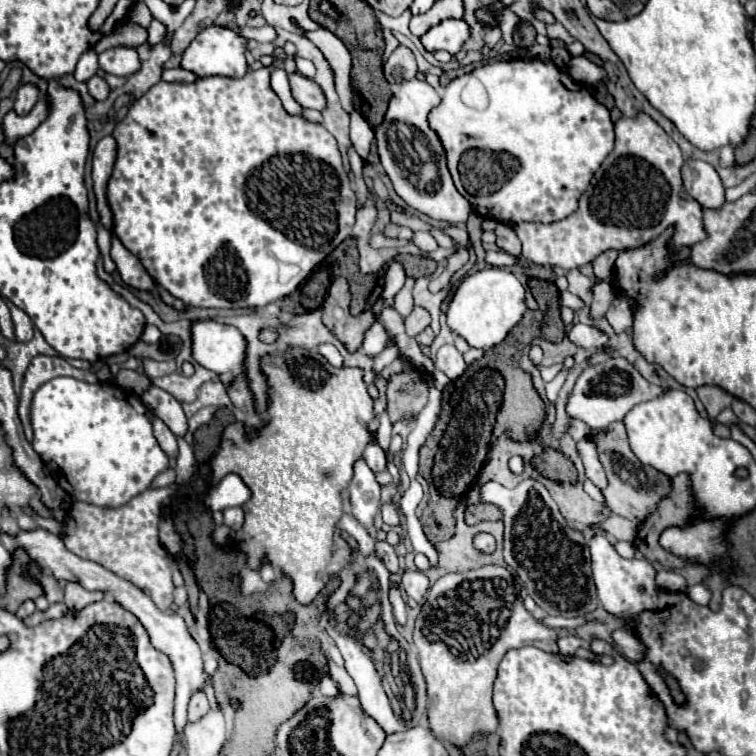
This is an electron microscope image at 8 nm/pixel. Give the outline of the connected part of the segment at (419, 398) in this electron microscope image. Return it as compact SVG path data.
M408 367L408 373L392 377L388 383L388 415L392 421L418 415L426 401L428 387L424 385L418 369Z

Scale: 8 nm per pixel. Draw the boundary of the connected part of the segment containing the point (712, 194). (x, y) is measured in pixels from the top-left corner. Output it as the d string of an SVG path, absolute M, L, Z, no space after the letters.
M698 159L684 161L682 181L686 193L696 199L702 207L718 209L724 205L724 187L712 165Z

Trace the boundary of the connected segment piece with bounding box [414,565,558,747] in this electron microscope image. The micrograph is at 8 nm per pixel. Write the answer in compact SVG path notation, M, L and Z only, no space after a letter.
M484 565L482 569L470 569L466 573L448 573L444 577L440 577L428 591L428 601L424 603L418 619L416 619L416 631L414 631L414 645L418 649L418 655L420 655L420 665L422 665L422 673L426 677L426 683L428 683L428 721L430 721L430 729L432 733L442 739L442 741L448 741L456 747L464 747L474 733L494 733L498 729L498 715L496 715L496 709L494 709L494 703L492 703L492 685L494 685L494 679L498 675L498 665L502 661L502 657L510 651L510 649L518 649L518 647L526 647L526 645L534 645L542 651L548 651L548 653L558 653L558 645L556 645L556 639L558 639L558 629L552 629L552 627L546 627L542 623L542 619L536 619L530 611L526 611L524 603L522 603L522 597L518 595L514 601L512 601L512 573L508 567L502 567L502 565Z

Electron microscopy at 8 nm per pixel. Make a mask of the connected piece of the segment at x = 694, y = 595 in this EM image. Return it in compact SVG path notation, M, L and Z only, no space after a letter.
M692 585L692 587L688 587L688 597L698 605L708 605L710 591L704 585Z

